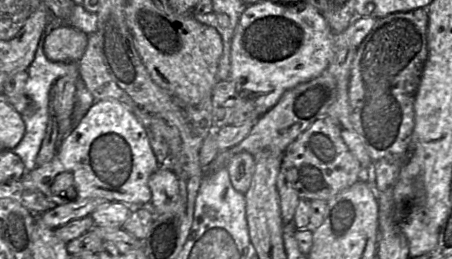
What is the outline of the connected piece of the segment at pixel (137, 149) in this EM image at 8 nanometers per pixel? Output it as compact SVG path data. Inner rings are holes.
M105 99L95 101L87 113L74 124L73 129L60 140L56 154L50 162L26 171L19 181L29 188L39 190L56 205L101 199L121 202L127 206L148 207L151 201L148 182L158 167L159 163L143 125L122 103Z

